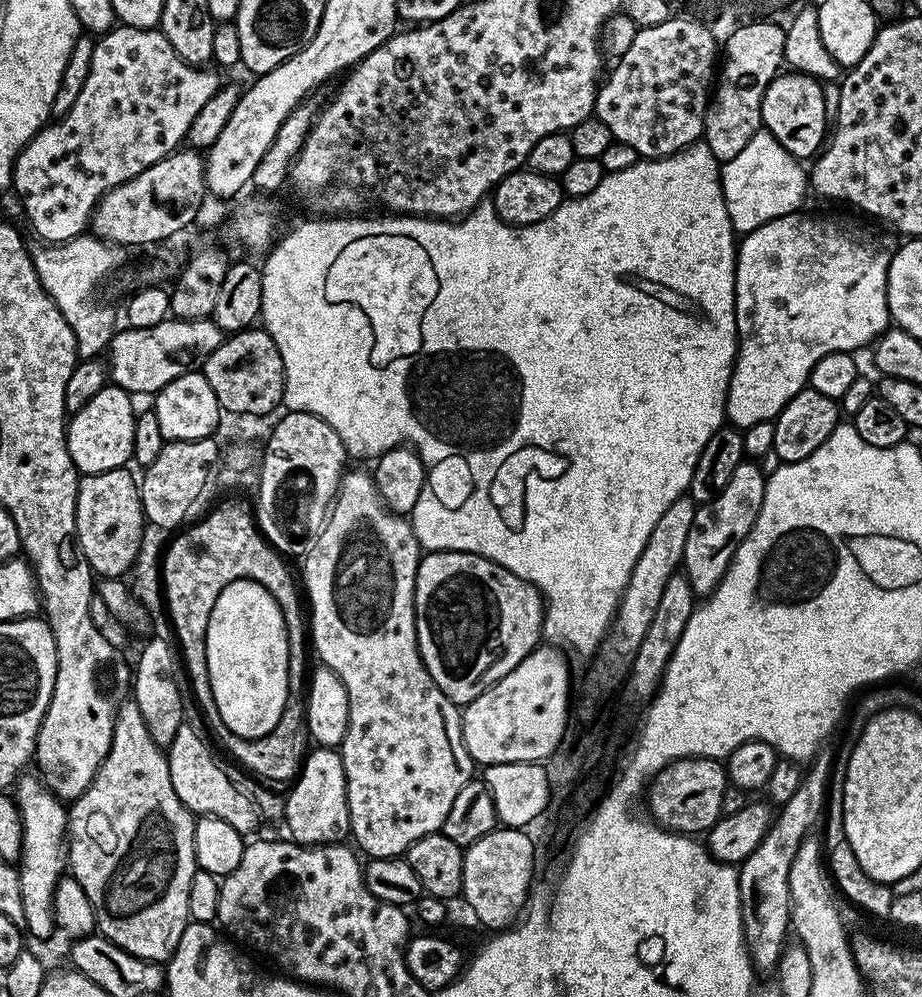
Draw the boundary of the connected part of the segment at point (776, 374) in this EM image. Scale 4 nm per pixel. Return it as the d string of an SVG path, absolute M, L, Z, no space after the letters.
M803 211L774 218L739 241L736 253L736 365L726 398L726 420L745 430L776 416L808 384L818 358L835 352L867 349L890 327L888 267L893 249L876 232L860 224L843 224L828 216L803 216Z

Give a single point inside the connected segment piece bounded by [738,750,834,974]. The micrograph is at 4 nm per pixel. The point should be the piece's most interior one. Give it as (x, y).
(765, 901)

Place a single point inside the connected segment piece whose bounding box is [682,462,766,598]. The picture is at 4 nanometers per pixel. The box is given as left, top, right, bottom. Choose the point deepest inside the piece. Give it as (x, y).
(719, 527)

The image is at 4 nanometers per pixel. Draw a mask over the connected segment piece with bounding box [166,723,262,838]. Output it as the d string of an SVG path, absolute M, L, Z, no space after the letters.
M183 723L178 726L178 734L174 734L174 742L166 750L168 769L170 770L170 782L174 786L174 794L187 806L188 811L197 817L213 816L222 818L222 822L230 822L234 830L248 838L253 835L262 817L259 808L256 807L255 799L247 796L234 781L228 777L228 772L216 761L210 745L204 741L204 732L196 732L189 724Z

